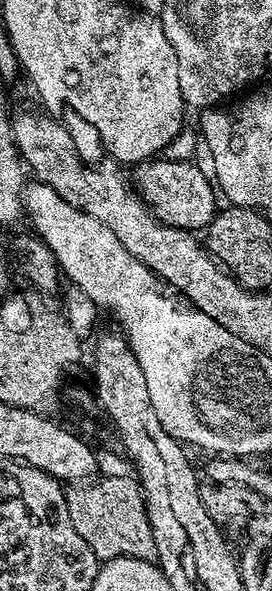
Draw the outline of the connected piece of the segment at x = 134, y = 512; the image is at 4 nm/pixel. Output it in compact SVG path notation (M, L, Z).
M98 473L92 477L66 482L64 489L71 525L75 525L75 533L79 533L79 537L91 545L98 560L115 559L118 555L156 560L157 550L151 529L147 526L143 491L137 488L133 477L111 477Z

